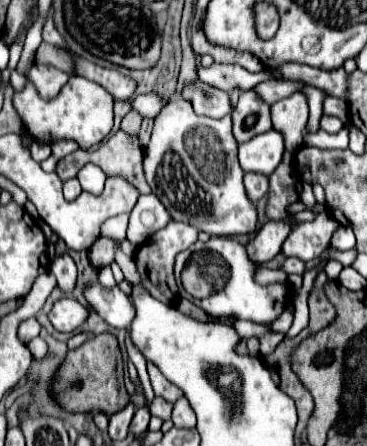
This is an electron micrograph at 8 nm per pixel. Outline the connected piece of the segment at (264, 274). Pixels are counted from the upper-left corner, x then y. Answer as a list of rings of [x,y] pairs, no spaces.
[[[258,265],[255,274],[255,280],[260,285],[267,285],[270,283],[277,283],[277,282],[286,282],[287,274],[285,272],[282,272],[281,270],[271,270]]]

